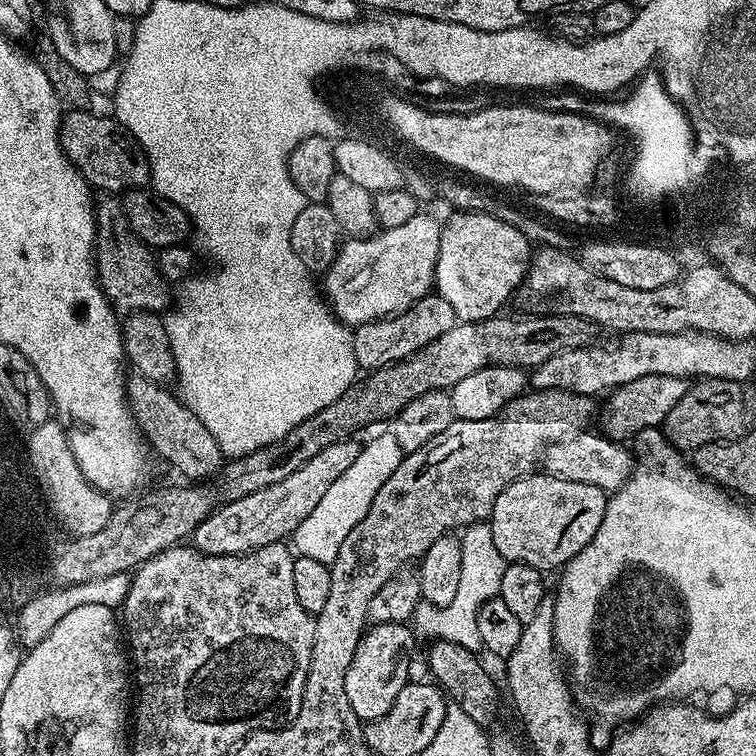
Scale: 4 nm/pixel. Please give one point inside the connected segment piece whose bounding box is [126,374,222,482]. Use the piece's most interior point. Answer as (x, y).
(173, 431)

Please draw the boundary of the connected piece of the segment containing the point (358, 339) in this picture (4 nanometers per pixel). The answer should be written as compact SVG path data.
M429 294L396 316L357 324L352 333L356 367L360 370L375 370L410 358L410 354L434 342L434 338L442 338L442 334L446 334L446 330L453 328L456 323L458 321L454 310L450 307L450 302L446 302L446 298L438 294Z

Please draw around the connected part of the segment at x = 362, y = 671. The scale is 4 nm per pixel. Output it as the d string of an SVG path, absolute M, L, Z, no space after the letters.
M407 623L372 624L361 636L354 650L350 670L346 670L346 698L354 706L354 714L362 722L382 718L394 706L394 698L410 682L408 671L412 668L412 636Z

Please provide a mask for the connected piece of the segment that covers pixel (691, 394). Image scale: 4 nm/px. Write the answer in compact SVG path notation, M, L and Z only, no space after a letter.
M700 378L689 387L688 392L678 401L678 406L666 414L662 425L663 439L669 440L681 453L691 454L707 444L723 444L729 440L736 440L749 431L748 404L744 401L744 392L739 383L734 380L710 380Z

